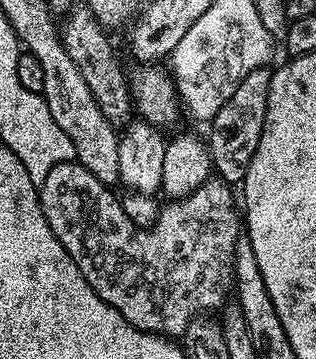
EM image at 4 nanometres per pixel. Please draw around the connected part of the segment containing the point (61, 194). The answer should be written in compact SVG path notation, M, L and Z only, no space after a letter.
M79 160L58 163L58 167L52 168L50 175L46 175L46 179L38 186L40 190L40 206L46 215L46 223L50 223L50 231L54 231L58 243L62 243L62 247L66 247L70 259L74 259L78 271L82 271L86 283L90 283L90 287L94 287L96 294L106 303L110 303L110 307L118 310L129 323L147 333L158 333L169 339L183 338L189 323L201 315L207 314L204 313L207 309L218 308L217 310L219 310L228 301L226 299L230 297L230 290L234 285L232 265L236 261L236 244L242 235L242 217L238 212L237 198L236 201L232 198L233 186L229 182L221 181L219 177L213 175L202 183L202 187L198 187L198 191L194 191L188 197L169 200L167 202L168 205L165 204L161 208L160 217L152 224L151 229L140 229L134 223L130 223L130 219L126 219L126 211L122 211L120 206L120 197L117 194L112 194L104 185L107 184L101 178L95 177L91 168Z

